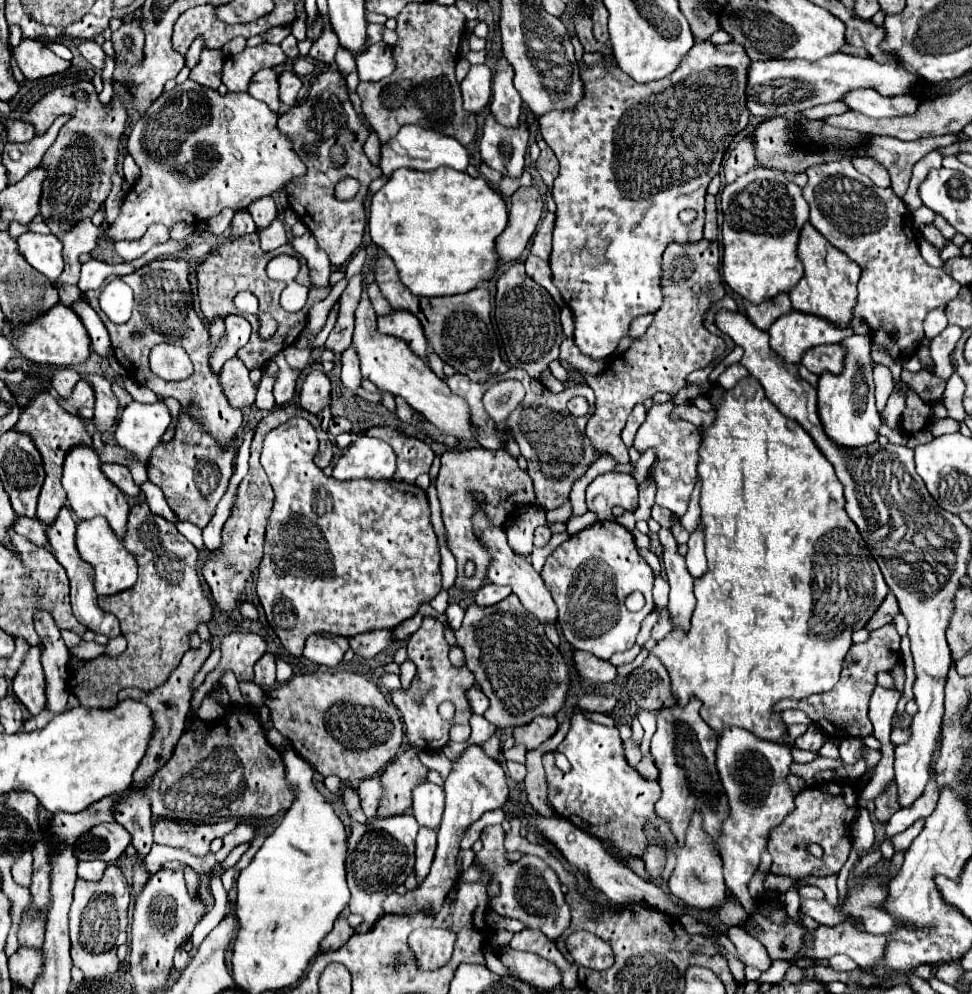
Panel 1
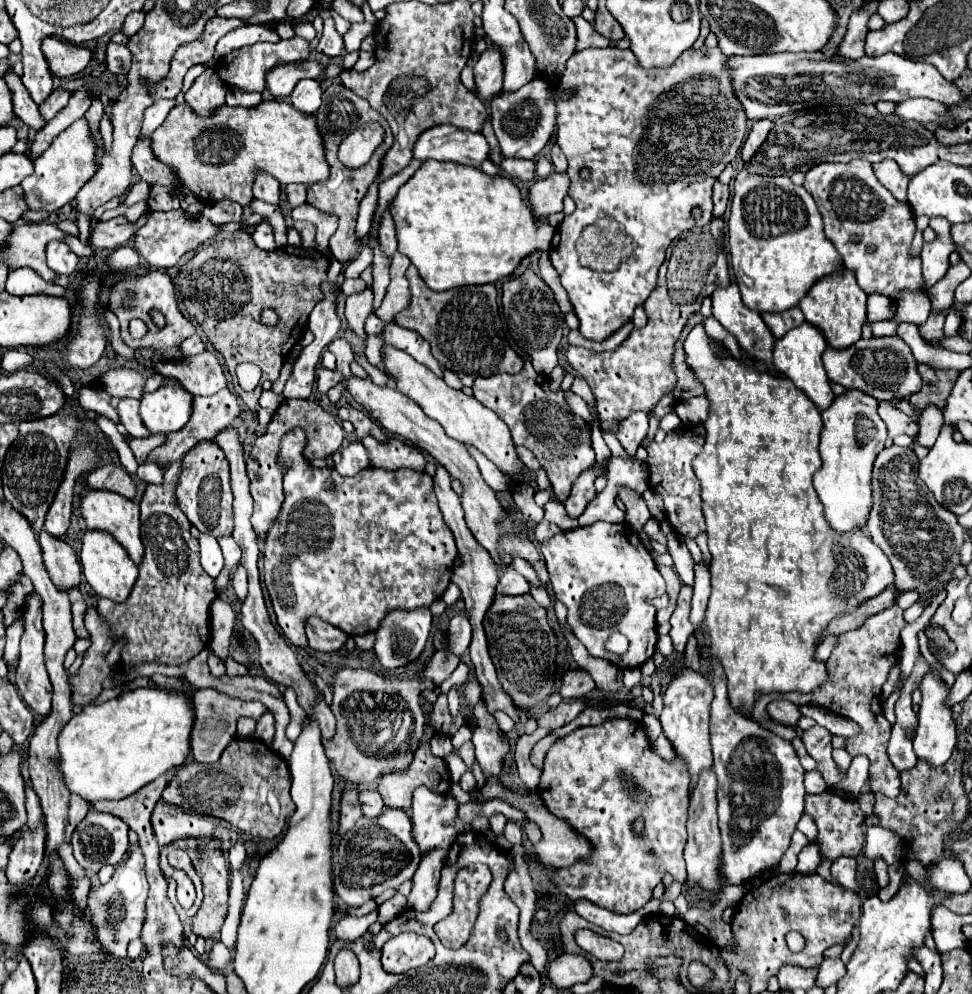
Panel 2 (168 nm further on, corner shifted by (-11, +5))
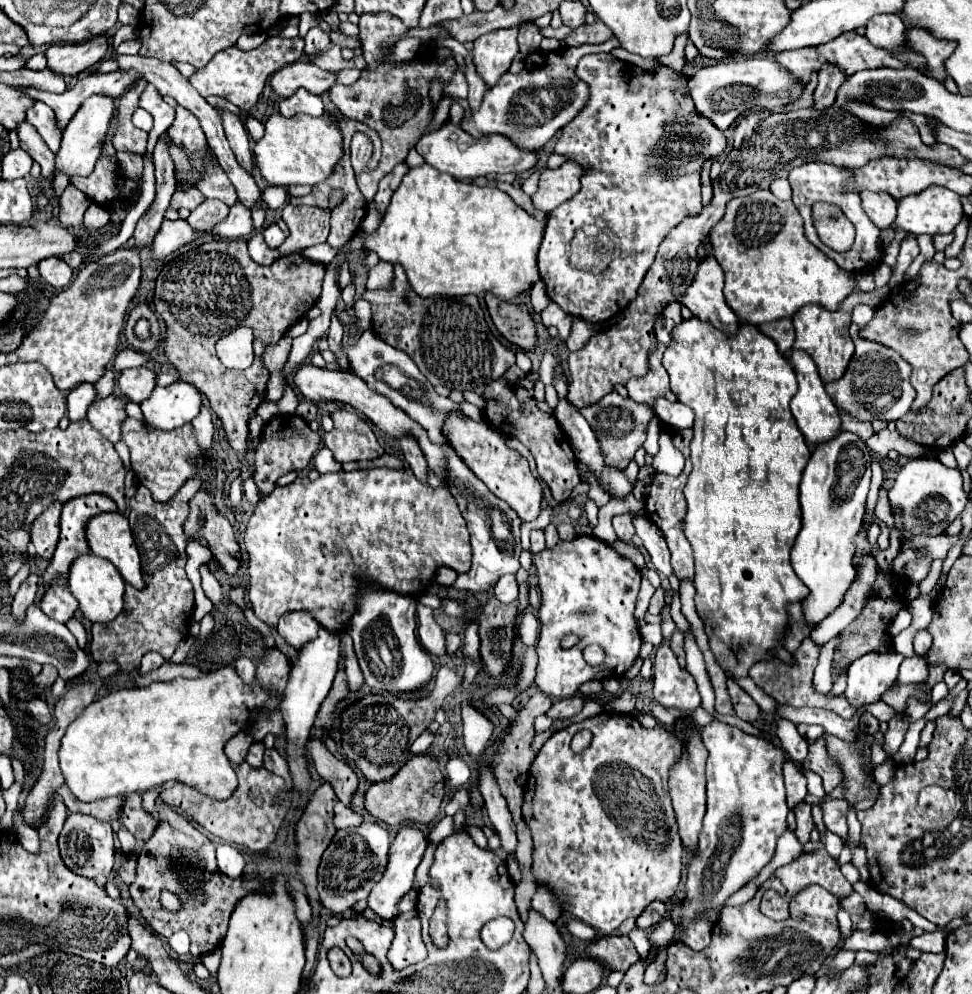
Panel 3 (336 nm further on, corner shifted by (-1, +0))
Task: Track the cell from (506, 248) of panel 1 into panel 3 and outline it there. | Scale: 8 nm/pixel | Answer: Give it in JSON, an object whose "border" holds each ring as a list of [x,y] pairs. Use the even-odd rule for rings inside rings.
{"border":[[[572,161],[562,163],[558,169],[544,169],[538,181],[538,191],[532,195],[534,207],[550,213],[580,191],[580,177],[582,167]]]}

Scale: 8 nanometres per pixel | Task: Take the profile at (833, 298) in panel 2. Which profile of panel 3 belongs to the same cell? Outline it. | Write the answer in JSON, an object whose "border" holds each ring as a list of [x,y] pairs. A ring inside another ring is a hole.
{"border":[[[888,286],[878,289],[876,293],[862,293],[862,291],[854,289],[854,293],[848,295],[848,297],[838,305],[836,311],[828,311],[828,309],[824,309],[824,307],[820,307],[820,305],[804,305],[804,307],[792,317],[794,329],[796,329],[794,347],[806,351],[806,353],[814,359],[814,363],[816,363],[816,367],[818,367],[818,373],[820,373],[820,377],[822,377],[824,383],[842,377],[844,371],[846,371],[846,365],[848,365],[848,361],[850,361],[850,357],[852,357],[852,353],[854,353],[854,343],[852,343],[852,339],[850,339],[850,335],[848,335],[848,327],[850,327],[850,323],[852,323],[852,309],[854,309],[856,305],[864,305],[864,303],[875,307],[889,296],[889,290]]]}

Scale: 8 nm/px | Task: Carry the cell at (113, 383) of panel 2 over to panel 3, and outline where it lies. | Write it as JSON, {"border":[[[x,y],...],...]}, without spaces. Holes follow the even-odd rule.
{"border":[[[148,367],[124,369],[116,383],[128,401],[142,403],[156,387],[156,375]]]}

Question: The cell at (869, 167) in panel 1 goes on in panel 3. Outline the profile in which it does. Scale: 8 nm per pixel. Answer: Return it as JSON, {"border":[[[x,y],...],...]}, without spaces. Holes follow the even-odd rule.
{"border":[[[862,191],[862,207],[866,215],[880,227],[886,229],[896,219],[896,201],[890,197],[890,193],[874,193],[874,191]]]}

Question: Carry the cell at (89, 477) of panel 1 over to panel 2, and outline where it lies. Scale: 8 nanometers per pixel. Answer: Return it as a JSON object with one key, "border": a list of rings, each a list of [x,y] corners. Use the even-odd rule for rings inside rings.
{"border":[[[86,492],[82,498],[82,518],[88,526],[88,530],[100,530],[108,532],[116,538],[116,542],[122,544],[122,548],[128,552],[134,564],[140,564],[144,556],[144,546],[140,538],[140,510],[134,500],[124,500],[122,496],[116,496],[114,492]]]}

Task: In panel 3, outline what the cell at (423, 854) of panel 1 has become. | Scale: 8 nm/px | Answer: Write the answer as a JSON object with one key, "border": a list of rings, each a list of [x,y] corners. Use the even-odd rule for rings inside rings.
{"border":[[[400,915],[394,921],[396,937],[388,949],[388,963],[390,965],[412,965],[426,959],[426,947],[420,937],[420,919]]]}

